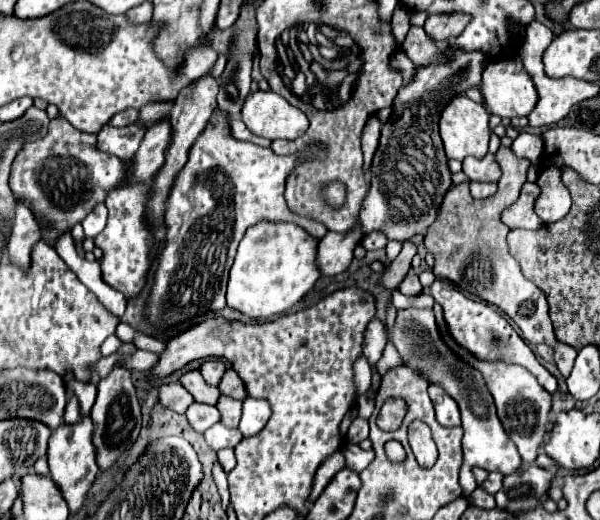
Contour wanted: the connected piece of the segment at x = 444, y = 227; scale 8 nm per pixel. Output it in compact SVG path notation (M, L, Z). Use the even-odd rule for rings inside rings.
M499 149L495 155L503 175L499 179L499 189L495 195L487 199L473 199L469 195L467 183L453 185L437 211L435 223L425 231L423 245L435 257L433 273L435 277L449 279L467 293L479 297L485 303L499 307L505 315L509 315L523 333L523 339L529 343L545 343L554 349L556 365L563 377L567 378L574 365L578 352L573 347L560 343L553 335L549 305L543 291L527 281L519 269L519 263L511 257L507 249L507 233L509 227L501 223L499 215L505 207L509 207L517 197L525 183L529 161L515 157L511 149Z

